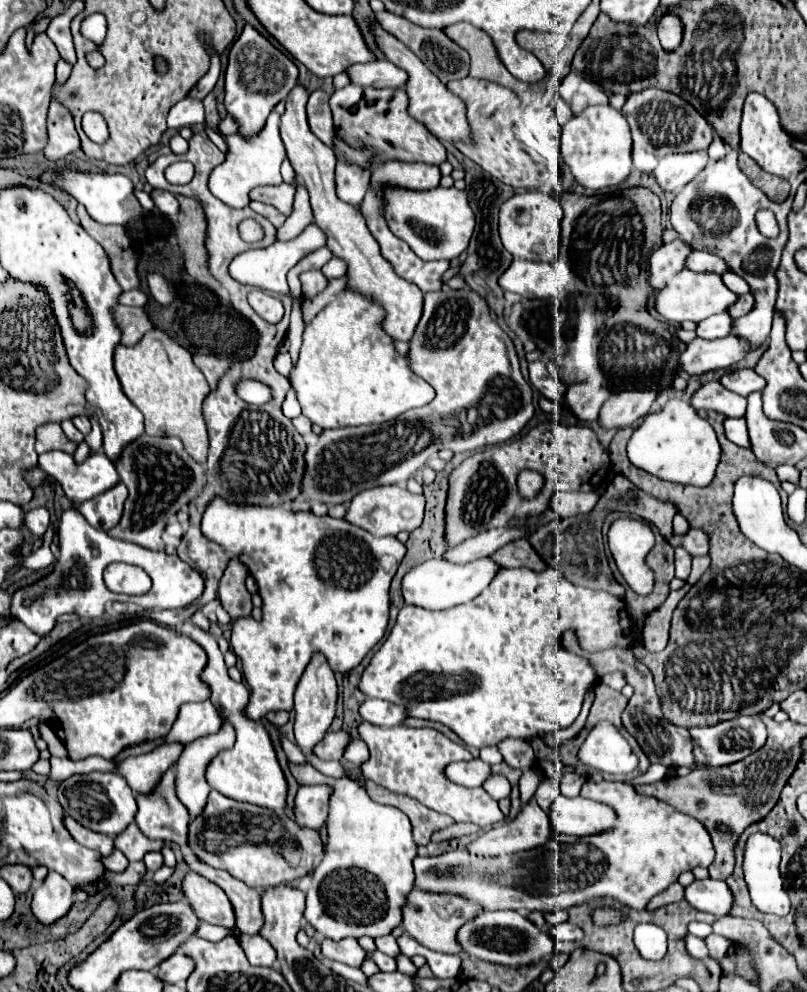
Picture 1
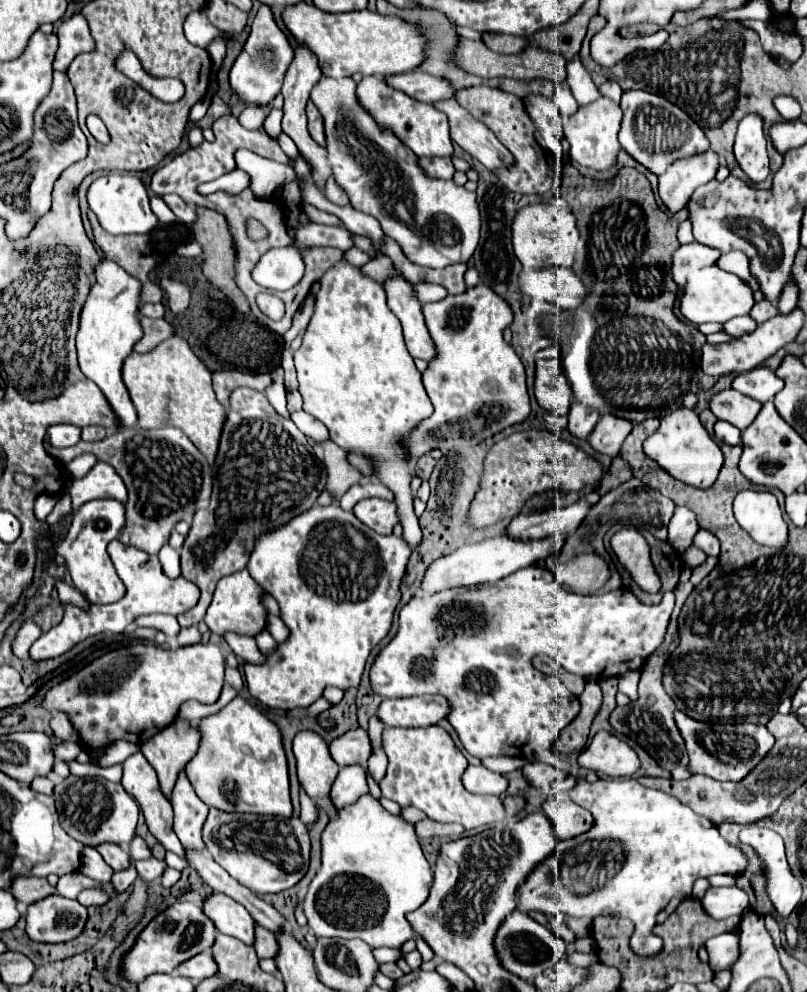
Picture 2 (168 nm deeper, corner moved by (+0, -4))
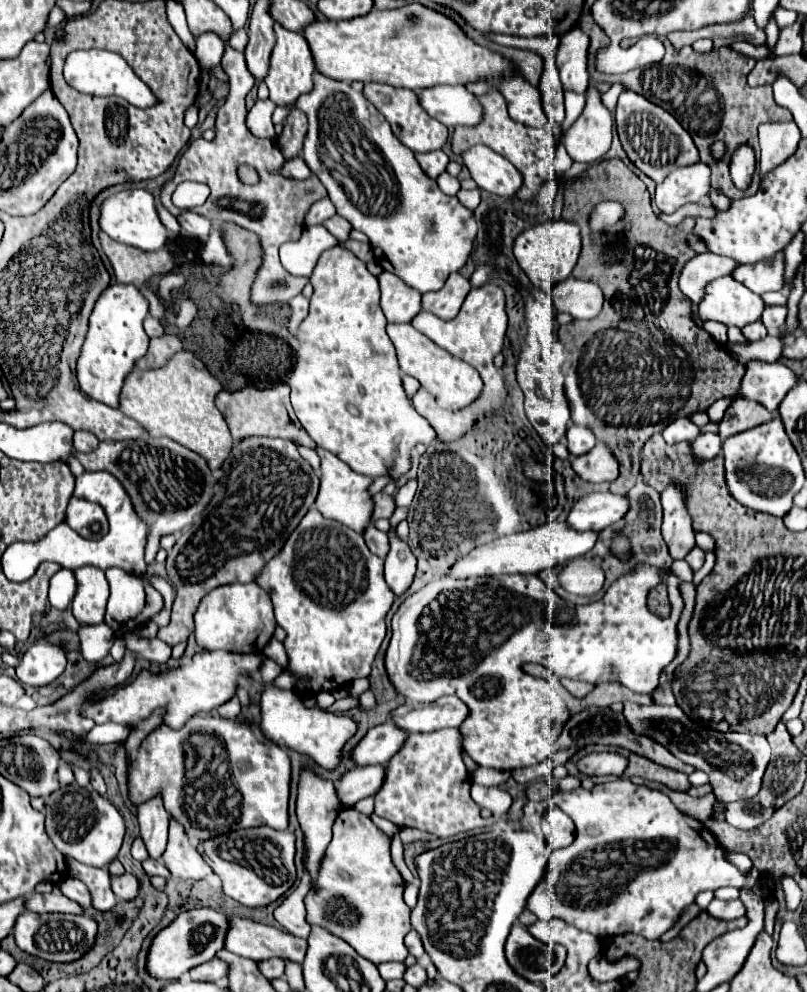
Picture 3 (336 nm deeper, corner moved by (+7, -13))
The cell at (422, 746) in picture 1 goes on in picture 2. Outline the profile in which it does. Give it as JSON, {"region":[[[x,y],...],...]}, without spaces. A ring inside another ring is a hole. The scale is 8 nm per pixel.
{"region":[[[385,728],[383,748],[389,756],[387,774],[379,782],[385,798],[399,806],[415,806],[435,822],[457,822],[467,830],[505,818],[499,796],[475,796],[463,788],[461,774],[467,768],[467,758],[443,728]]]}

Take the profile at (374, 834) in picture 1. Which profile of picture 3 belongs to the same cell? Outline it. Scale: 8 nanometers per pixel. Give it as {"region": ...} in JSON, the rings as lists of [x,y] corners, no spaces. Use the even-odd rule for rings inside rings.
{"region":[[[354,807],[340,811],[332,833],[334,837],[326,849],[326,857],[322,861],[316,885],[306,895],[308,923],[330,929],[330,933],[342,937],[356,949],[358,955],[372,961],[374,965],[380,965],[384,961],[404,961],[408,957],[404,937],[410,931],[410,907],[402,899],[406,883],[392,865],[390,839],[370,821],[370,817],[358,813]]]}

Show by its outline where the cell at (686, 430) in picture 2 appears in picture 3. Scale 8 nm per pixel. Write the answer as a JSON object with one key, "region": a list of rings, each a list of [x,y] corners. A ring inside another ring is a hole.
{"region":[[[680,417],[676,421],[672,421],[666,429],[664,429],[664,441],[668,445],[674,445],[674,443],[680,443],[680,441],[688,441],[692,443],[698,435],[700,435],[700,429],[688,419],[688,417]]]}

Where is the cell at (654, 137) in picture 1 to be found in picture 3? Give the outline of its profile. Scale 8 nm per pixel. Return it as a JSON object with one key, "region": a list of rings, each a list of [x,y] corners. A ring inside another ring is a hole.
{"region":[[[622,91],[616,105],[616,129],[630,161],[650,179],[664,181],[670,169],[698,161],[698,149],[684,127],[662,107],[650,107],[650,101],[634,91]]]}

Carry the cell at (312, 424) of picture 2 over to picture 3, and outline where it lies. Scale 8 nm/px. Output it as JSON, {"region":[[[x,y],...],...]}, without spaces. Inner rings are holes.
{"region":[[[316,449],[320,461],[322,461],[322,481],[320,481],[320,493],[316,497],[318,511],[334,521],[340,521],[342,525],[354,529],[356,533],[364,533],[366,527],[372,523],[372,509],[374,501],[368,493],[368,487],[372,485],[372,477],[354,473],[346,463],[342,463],[336,455],[332,455],[326,449]]]}

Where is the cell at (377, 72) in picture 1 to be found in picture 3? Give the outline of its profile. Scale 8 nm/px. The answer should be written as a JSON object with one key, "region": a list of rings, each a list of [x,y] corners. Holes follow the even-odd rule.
{"region":[[[436,85],[422,89],[420,105],[430,117],[438,119],[446,127],[474,127],[484,117],[478,97],[462,85]]]}

